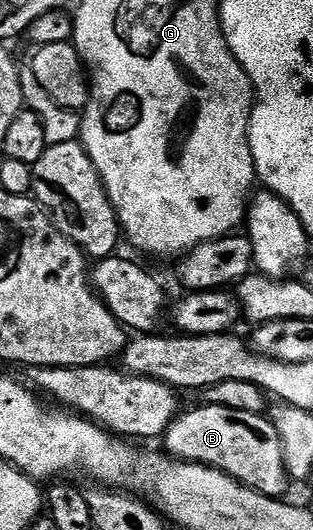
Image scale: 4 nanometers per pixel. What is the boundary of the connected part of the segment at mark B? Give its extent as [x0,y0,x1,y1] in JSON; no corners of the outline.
[163,404,291,499]

